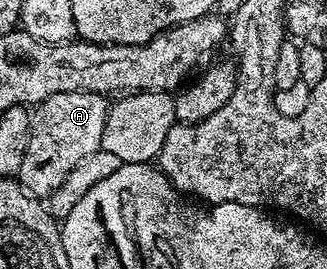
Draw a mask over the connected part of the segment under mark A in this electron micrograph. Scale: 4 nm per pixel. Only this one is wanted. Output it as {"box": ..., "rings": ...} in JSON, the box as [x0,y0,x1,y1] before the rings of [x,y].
{"box":[16,92,108,197],"rings":[[[101,92],[52,94],[52,98],[33,105],[28,150],[24,150],[24,166],[20,166],[16,177],[18,183],[31,196],[51,197],[79,162],[102,150],[107,111],[108,100]]]}

